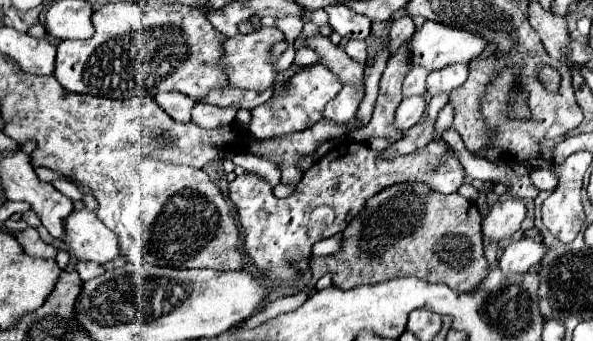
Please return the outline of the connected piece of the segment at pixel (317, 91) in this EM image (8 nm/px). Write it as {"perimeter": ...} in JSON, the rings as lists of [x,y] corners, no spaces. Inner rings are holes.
{"perimeter":[[[321,63],[304,67],[302,71],[298,71],[292,77],[290,91],[286,91],[286,93],[280,91],[280,95],[276,99],[270,99],[264,105],[252,109],[252,123],[250,123],[252,137],[274,139],[274,137],[282,137],[282,135],[304,131],[304,129],[312,127],[316,121],[322,119],[322,111],[324,111],[326,103],[330,99],[334,99],[340,89],[342,89],[342,81],[328,67],[324,67]]]}

